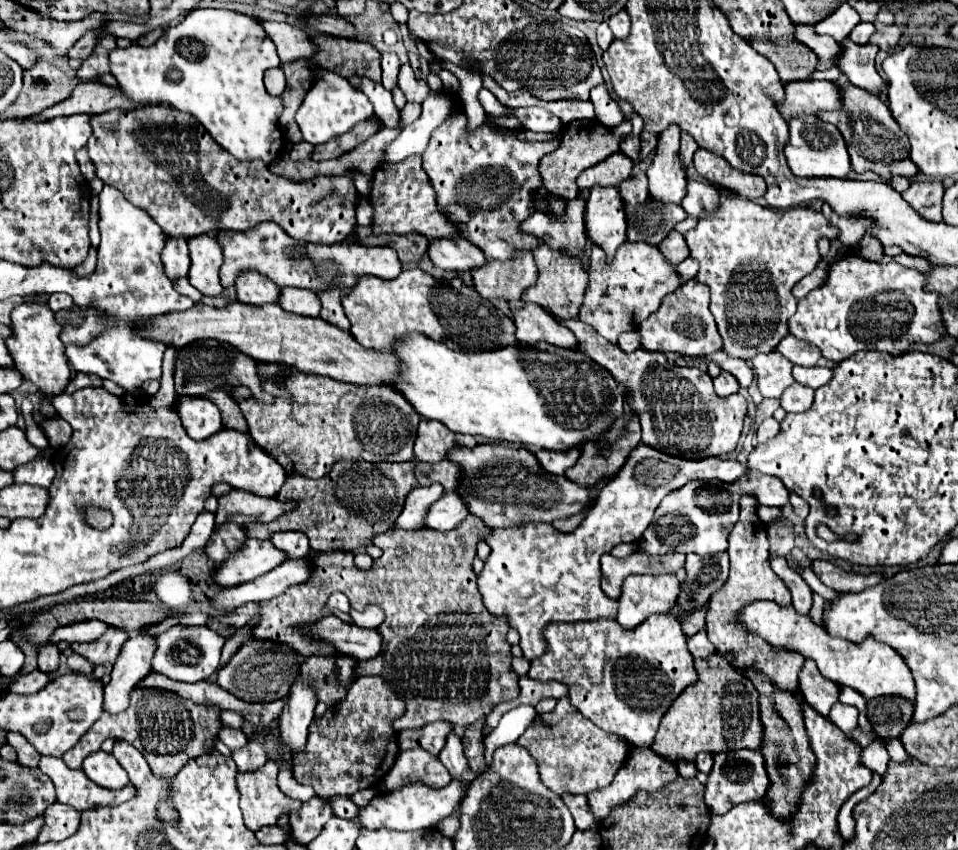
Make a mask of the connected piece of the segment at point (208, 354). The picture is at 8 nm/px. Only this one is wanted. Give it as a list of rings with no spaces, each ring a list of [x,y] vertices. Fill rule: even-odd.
[[[200,339],[178,351],[176,373],[174,373],[176,393],[178,395],[204,395],[210,387],[248,387],[252,397],[262,403],[274,403],[274,397],[262,389],[262,383],[256,373],[256,363],[248,355],[234,351],[228,343],[216,339]]]

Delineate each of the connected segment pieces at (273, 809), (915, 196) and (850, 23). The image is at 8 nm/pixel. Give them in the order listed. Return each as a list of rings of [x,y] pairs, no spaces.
[[[268,761],[256,773],[238,775],[240,809],[250,831],[258,831],[266,825],[276,825],[282,807],[288,807],[288,797],[280,791],[276,777],[278,765],[274,761]]]
[[[912,181],[912,185],[902,193],[904,201],[910,203],[924,219],[942,221],[942,181]]]
[[[840,5],[838,11],[834,11],[834,15],[830,15],[830,19],[824,19],[822,23],[814,25],[814,31],[818,35],[830,35],[836,41],[842,41],[850,35],[850,31],[860,23],[858,13],[850,7],[850,5]]]

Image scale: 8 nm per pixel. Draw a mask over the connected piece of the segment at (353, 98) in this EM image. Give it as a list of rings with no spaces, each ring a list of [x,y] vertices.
[[[316,65],[310,71],[312,71],[314,83],[308,89],[308,93],[296,113],[296,123],[300,125],[300,131],[308,143],[312,143],[312,145],[328,143],[330,139],[348,133],[354,125],[358,125],[360,121],[366,121],[366,119],[370,119],[370,115],[374,115],[372,103],[366,99],[366,95],[362,91],[354,89],[348,79],[344,79],[342,75],[336,75],[330,69],[322,69]]]

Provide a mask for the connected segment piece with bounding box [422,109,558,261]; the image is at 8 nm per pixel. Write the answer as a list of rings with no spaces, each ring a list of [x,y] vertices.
[[[456,109],[446,123],[434,129],[430,147],[422,155],[422,167],[438,191],[438,201],[450,211],[450,219],[466,223],[464,237],[478,245],[486,257],[508,261],[514,253],[538,247],[538,239],[518,233],[518,223],[534,211],[530,191],[542,187],[538,163],[556,147],[558,143],[526,143],[514,135],[498,135],[488,125],[466,133],[466,115]]]

